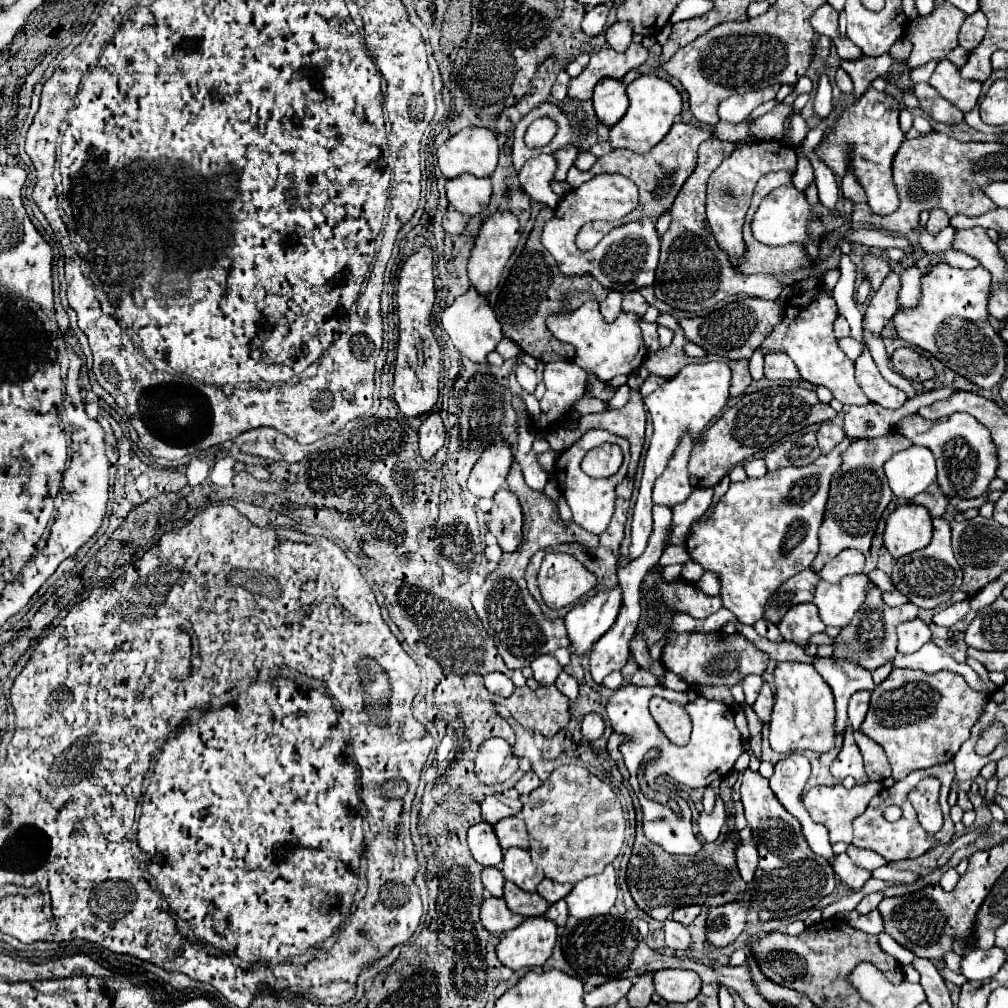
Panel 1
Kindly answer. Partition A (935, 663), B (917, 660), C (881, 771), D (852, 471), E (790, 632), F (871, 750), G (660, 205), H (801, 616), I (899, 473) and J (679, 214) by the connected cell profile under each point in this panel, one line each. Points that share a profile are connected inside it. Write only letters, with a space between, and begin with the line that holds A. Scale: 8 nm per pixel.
A B
C F
D
E H
G
I
J

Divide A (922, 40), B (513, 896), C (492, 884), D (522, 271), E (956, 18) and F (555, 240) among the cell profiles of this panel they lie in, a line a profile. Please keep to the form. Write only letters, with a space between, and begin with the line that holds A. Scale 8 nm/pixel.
A E
B
C
D
F

